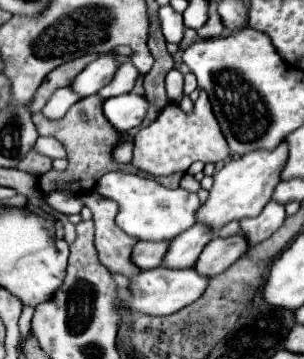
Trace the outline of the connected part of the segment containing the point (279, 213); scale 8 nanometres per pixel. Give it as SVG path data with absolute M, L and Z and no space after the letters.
M268 202L256 218L240 220L242 236L246 238L248 246L254 246L254 244L270 238L282 226L284 218L286 218L284 206L278 202Z

